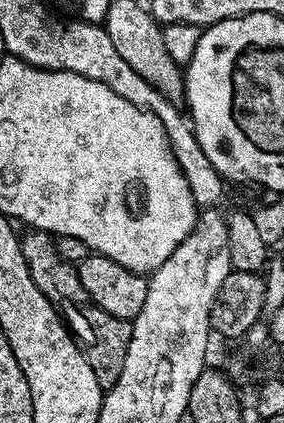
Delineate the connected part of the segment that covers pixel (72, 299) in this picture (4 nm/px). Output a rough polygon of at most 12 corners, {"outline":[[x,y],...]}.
{"outline":[[46,230],[21,238],[33,284],[59,311],[103,391],[121,380],[131,322],[89,301]]}

